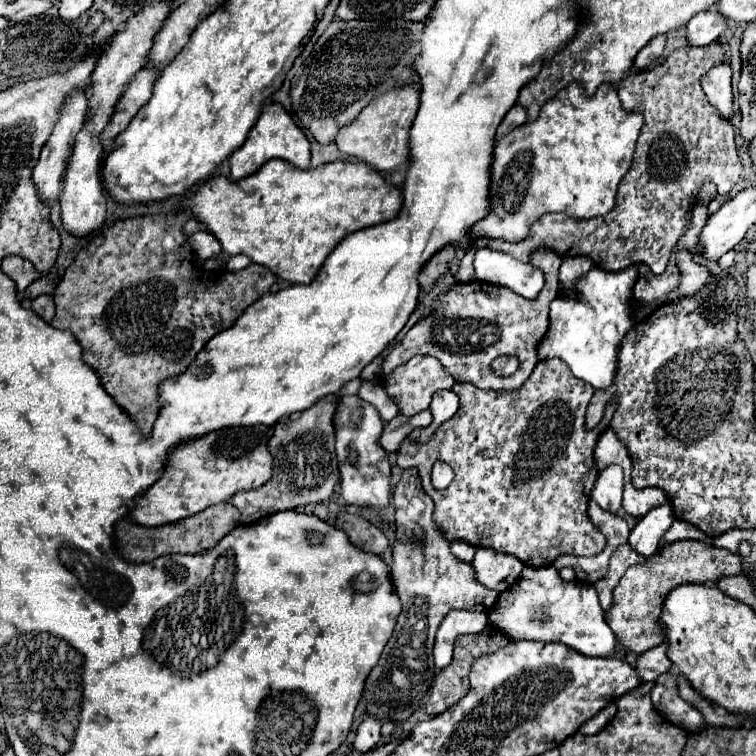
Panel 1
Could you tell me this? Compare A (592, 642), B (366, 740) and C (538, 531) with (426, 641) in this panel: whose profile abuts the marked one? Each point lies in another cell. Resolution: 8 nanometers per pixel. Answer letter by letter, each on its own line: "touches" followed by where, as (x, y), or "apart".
A: touches (495, 604)
B: touches (377, 716)
C: touches (431, 499)

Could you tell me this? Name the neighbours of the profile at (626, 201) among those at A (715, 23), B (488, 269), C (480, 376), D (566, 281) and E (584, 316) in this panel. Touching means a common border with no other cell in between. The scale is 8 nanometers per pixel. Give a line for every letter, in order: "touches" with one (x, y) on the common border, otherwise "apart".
A: touches (703, 46)
B: touches (508, 253)
C: touches (546, 250)
D: touches (581, 255)
E: touches (614, 271)

